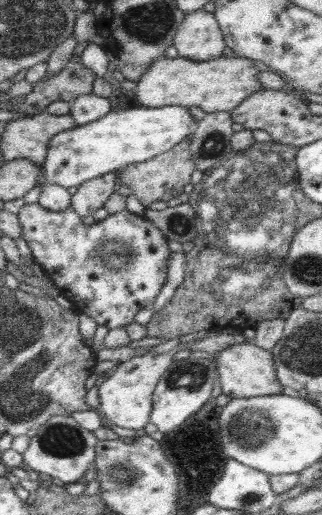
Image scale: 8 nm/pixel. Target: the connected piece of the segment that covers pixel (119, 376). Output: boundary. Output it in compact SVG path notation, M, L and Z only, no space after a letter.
M180 343L166 353L153 355L146 353L128 362L119 363L114 374L107 378L99 388L99 412L116 427L134 431L142 430L149 424L153 408L153 393L162 374L174 362L172 357L180 350L188 349L188 343Z

